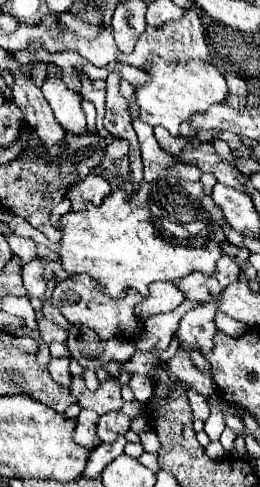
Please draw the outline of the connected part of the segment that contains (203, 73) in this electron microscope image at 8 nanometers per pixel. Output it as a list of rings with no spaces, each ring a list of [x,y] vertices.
[[[152,57],[150,81],[142,87],[136,87],[136,105],[130,107],[130,115],[138,115],[144,123],[156,127],[166,127],[174,137],[180,135],[180,125],[190,121],[196,113],[204,113],[214,103],[224,103],[230,97],[226,79],[220,71],[214,71],[212,65],[192,59],[188,63],[164,63],[158,57]]]

